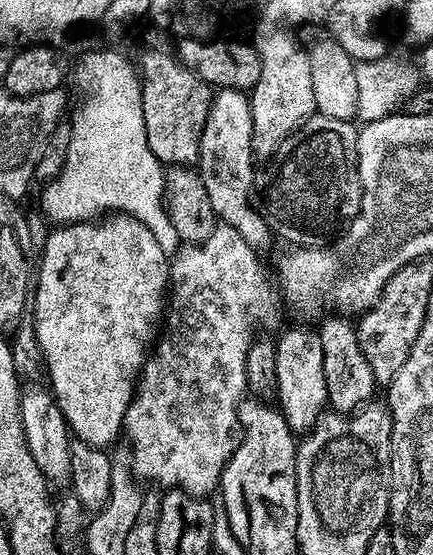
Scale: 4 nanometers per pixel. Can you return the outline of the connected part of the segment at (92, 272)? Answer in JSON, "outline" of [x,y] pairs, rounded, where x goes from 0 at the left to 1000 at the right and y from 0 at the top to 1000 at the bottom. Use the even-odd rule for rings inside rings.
{"outline":[[[268,389],[256,396],[215,396],[148,404],[102,436],[102,459],[88,465],[88,492],[79,501],[79,535],[69,544],[69,573],[83,578],[83,616],[102,636],[102,652],[111,658],[111,681],[120,686],[118,708],[125,712],[143,750],[155,757],[164,780],[178,791],[203,796],[212,804],[249,807],[286,775],[286,751],[296,746],[296,732],[305,726],[305,712],[314,708],[314,692],[333,654],[353,629],[383,566],[383,524],[393,515],[393,465],[376,447],[356,432],[356,422],[314,393]]]}

